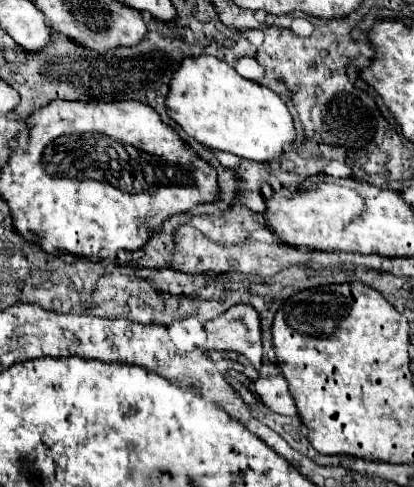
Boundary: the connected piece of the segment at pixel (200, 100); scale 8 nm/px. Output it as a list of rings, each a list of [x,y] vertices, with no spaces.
[[[203,55],[185,57],[171,75],[167,115],[201,145],[233,153],[241,159],[271,161],[293,143],[295,127],[287,105],[269,89],[241,77],[229,63]]]

